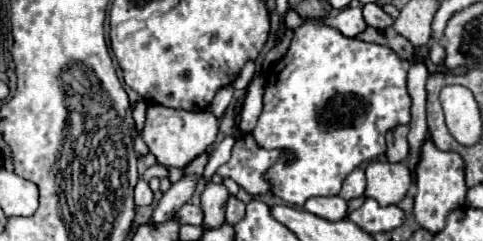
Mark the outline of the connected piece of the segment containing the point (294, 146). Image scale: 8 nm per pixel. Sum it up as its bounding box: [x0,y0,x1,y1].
[251,20,411,206]

